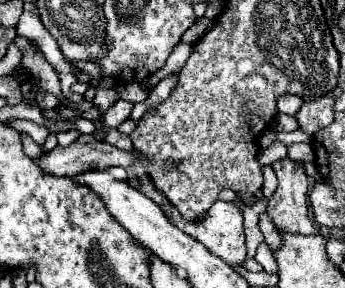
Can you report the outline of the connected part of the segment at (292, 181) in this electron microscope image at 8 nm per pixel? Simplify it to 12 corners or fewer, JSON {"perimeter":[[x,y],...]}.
{"perimeter":[[273,163],[267,215],[279,233],[319,235],[303,163]]}

